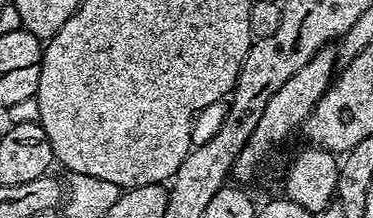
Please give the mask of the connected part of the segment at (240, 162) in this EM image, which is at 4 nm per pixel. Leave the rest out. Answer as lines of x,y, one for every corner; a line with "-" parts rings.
332,44
324,45
305,66
299,67
299,71
295,71
295,75
291,75
291,79
287,79
287,83
283,83
283,87
279,87
279,91
275,91
275,95
271,95
271,99
267,99
267,107
263,107
263,115
259,115
259,127
255,127
255,131
251,131
251,139
247,139
243,151
239,151
233,164
231,177
234,182
245,183
241,181
255,180
261,164
296,129
298,132
304,126
307,115
311,115
311,111
319,103
321,96
333,84
335,78
333,64
338,64
338,61
338,50

